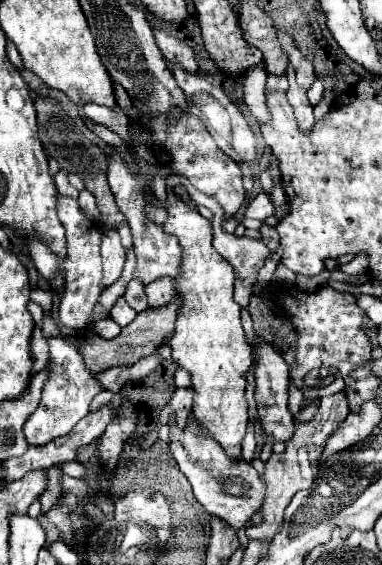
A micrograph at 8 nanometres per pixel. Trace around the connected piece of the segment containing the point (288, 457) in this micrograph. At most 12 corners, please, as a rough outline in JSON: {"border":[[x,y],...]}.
{"border":[[342,391],[296,423],[266,461],[264,519],[248,539],[272,541],[294,493],[320,471],[324,445],[346,419]]}

